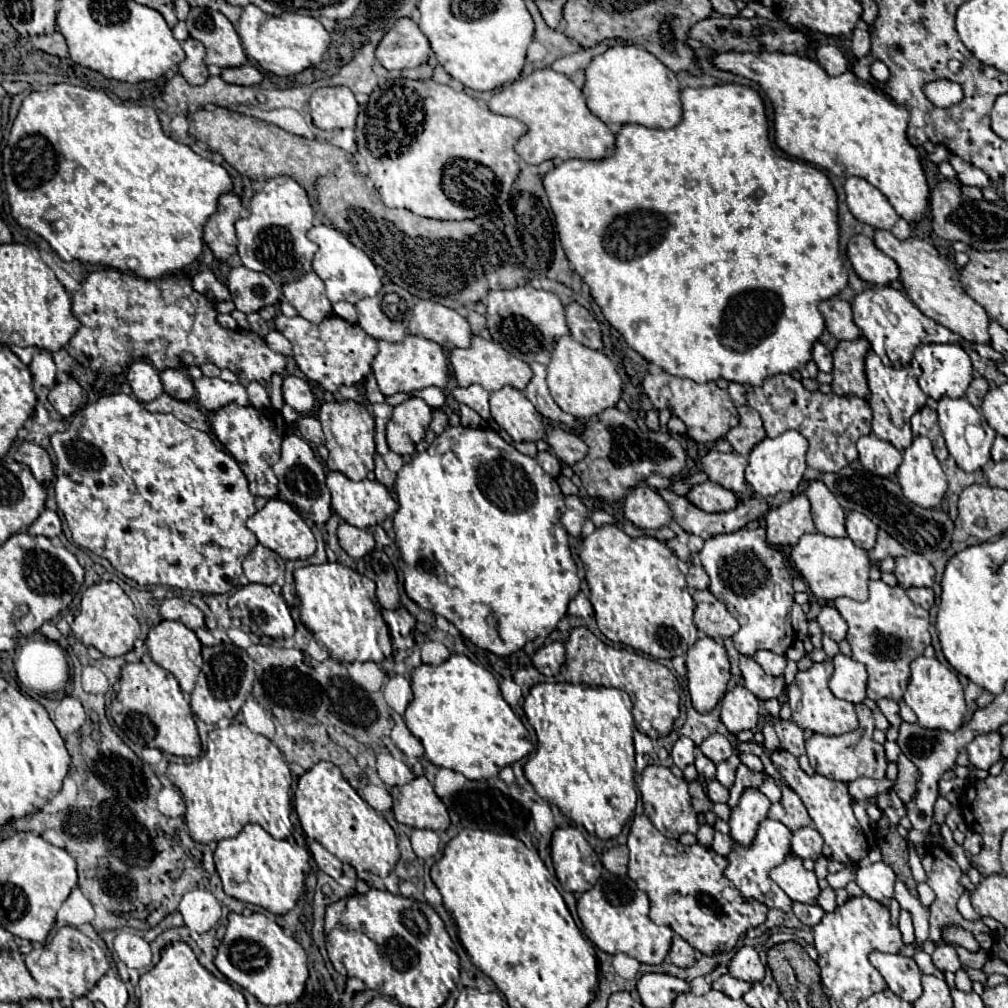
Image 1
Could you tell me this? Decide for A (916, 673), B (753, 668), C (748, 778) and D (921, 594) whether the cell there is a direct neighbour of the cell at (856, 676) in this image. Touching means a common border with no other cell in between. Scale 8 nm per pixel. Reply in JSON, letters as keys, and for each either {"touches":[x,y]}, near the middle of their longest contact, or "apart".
{"A":"apart","B":"apart","C":"apart","D":"apart"}

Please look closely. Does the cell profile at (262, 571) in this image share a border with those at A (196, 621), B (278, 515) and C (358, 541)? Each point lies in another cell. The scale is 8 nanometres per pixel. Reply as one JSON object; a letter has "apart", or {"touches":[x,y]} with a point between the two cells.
{"A":"apart","B":{"touches":[272,550]},"C":"apart"}

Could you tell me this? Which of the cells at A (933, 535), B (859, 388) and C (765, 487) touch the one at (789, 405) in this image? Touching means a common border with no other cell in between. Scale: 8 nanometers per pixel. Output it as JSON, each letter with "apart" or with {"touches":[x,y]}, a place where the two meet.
{"A":{"touches":[836,471]},"B":{"touches":[849,394]},"C":{"touches":[803,437]}}

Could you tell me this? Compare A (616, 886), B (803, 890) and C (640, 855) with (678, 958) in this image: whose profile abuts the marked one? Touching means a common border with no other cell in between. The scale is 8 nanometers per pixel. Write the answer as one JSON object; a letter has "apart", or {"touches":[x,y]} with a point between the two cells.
{"A":{"touches":[670,945]},"B":"apart","C":{"touches":[685,941]}}

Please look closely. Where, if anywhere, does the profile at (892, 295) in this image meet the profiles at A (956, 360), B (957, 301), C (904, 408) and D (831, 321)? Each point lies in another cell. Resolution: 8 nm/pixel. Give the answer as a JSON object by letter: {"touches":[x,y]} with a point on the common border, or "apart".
{"A":{"touches":[933,343]},"B":{"touches":[931,317]},"C":{"touches":[888,364]},"D":{"touches":[853,319]}}

